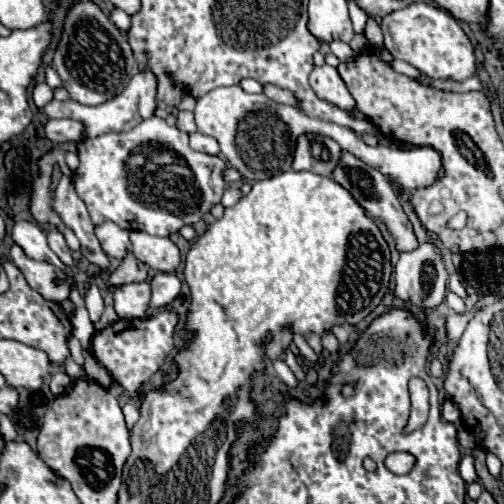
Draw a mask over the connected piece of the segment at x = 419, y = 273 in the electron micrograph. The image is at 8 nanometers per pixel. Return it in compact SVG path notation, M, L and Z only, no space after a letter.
M427 240L419 242L419 246L411 252L401 252L399 262L395 266L395 294L403 298L413 310L425 312L437 304L443 302L445 292L447 292L447 268L445 268L445 258L443 250L437 242Z

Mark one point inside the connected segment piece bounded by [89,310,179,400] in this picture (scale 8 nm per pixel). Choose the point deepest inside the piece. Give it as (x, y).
(132, 351)

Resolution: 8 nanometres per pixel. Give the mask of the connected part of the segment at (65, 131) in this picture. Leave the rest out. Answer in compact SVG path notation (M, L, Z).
M49 120L45 126L45 134L51 142L55 144L65 144L65 142L77 142L85 134L85 124L79 120Z

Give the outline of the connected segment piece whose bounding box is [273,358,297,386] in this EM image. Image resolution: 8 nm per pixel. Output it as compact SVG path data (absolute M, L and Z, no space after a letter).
M275 358L275 360L273 360L273 368L275 368L277 376L279 376L287 386L297 386L297 378L295 378L293 370L291 370L281 358Z

